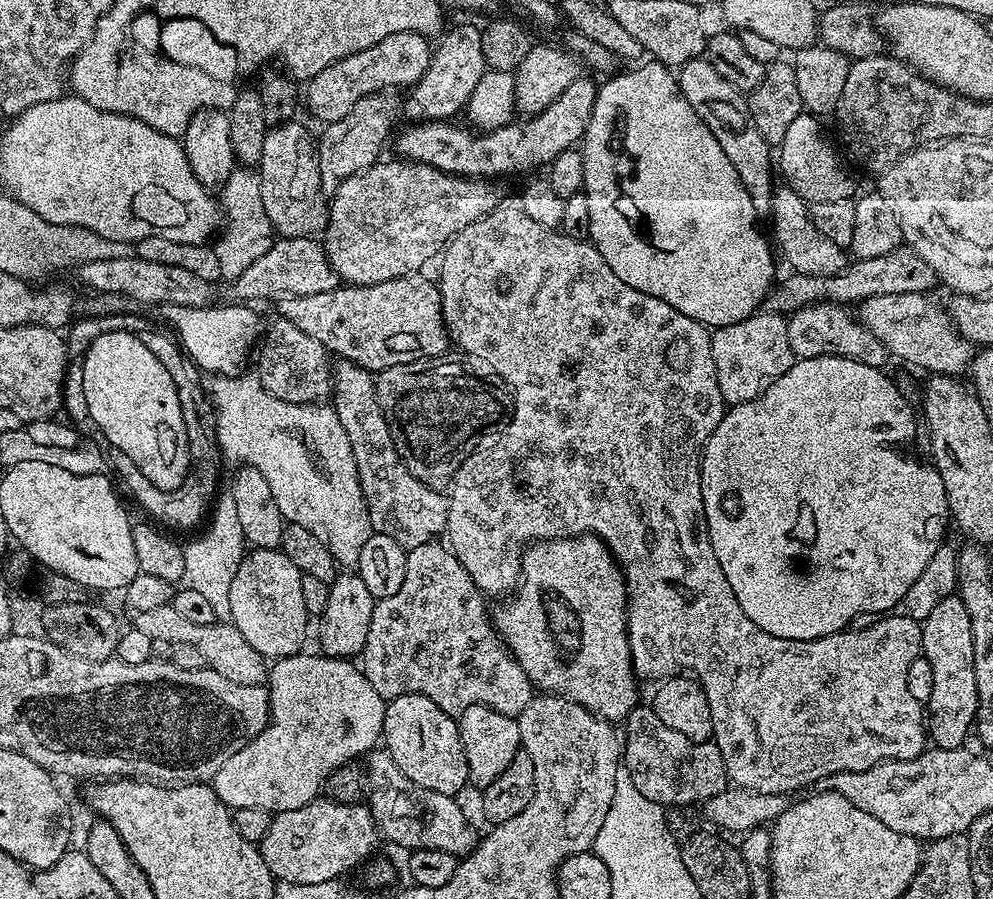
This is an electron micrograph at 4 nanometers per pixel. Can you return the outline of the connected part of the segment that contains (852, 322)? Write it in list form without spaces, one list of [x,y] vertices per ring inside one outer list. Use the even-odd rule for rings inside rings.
[[[819,302],[808,304],[791,313],[787,317],[787,322],[788,341],[793,357],[809,360],[819,356],[841,356],[854,362],[862,362],[866,366],[883,369],[884,363],[890,360],[890,354],[884,348],[884,343],[874,338],[874,334],[870,334],[870,330],[866,330],[866,326],[848,311],[849,309],[842,304]]]

